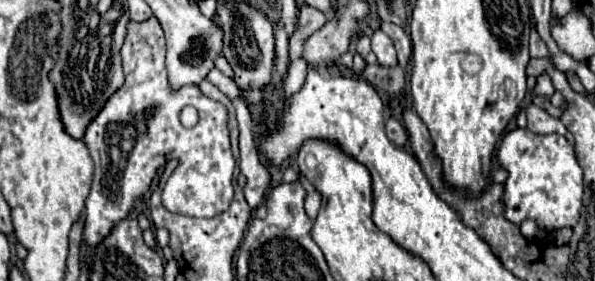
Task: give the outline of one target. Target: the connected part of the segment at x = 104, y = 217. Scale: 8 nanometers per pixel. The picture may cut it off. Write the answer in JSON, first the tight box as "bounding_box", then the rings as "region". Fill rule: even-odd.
{"bounding_box":[83,17,235,265],"region":[[[155,17],[145,23],[129,23],[121,57],[125,85],[107,101],[107,107],[93,119],[83,139],[95,163],[91,193],[85,201],[83,229],[83,239],[89,247],[89,265],[95,243],[99,243],[119,219],[129,215],[133,203],[149,189],[157,169],[163,167],[167,159],[179,159],[181,207],[187,203],[191,217],[217,217],[227,211],[233,201],[231,177],[235,159],[229,145],[227,109],[203,97],[197,87],[183,87],[179,95],[171,95],[165,69],[165,37]],[[183,105],[193,105],[199,111],[195,127],[181,125],[179,113]]]}

